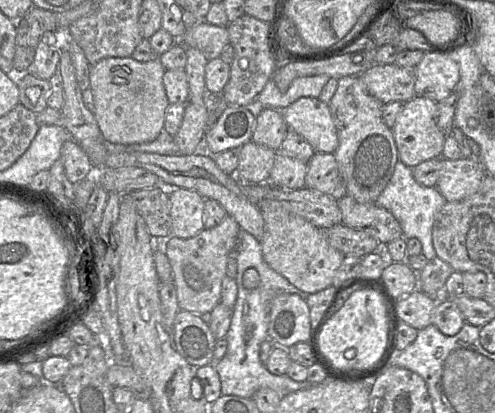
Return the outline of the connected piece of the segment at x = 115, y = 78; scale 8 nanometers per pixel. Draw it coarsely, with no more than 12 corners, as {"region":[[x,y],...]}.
{"region":[[159,59],[90,67],[104,140],[160,135],[170,104]]}

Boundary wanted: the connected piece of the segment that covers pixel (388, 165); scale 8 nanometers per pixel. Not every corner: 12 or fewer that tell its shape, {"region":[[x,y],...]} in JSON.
{"region":[[360,76],[328,104],[347,195],[376,202],[399,160]]}

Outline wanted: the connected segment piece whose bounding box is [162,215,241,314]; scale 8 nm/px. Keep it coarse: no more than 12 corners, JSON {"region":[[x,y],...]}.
{"region":[[227,215],[189,239],[168,237],[180,310],[220,302],[240,230]]}

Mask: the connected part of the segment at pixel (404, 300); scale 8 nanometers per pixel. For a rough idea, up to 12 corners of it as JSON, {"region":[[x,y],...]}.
{"region":[[416,289],[396,300],[402,321],[416,330],[432,324],[436,301]]}

